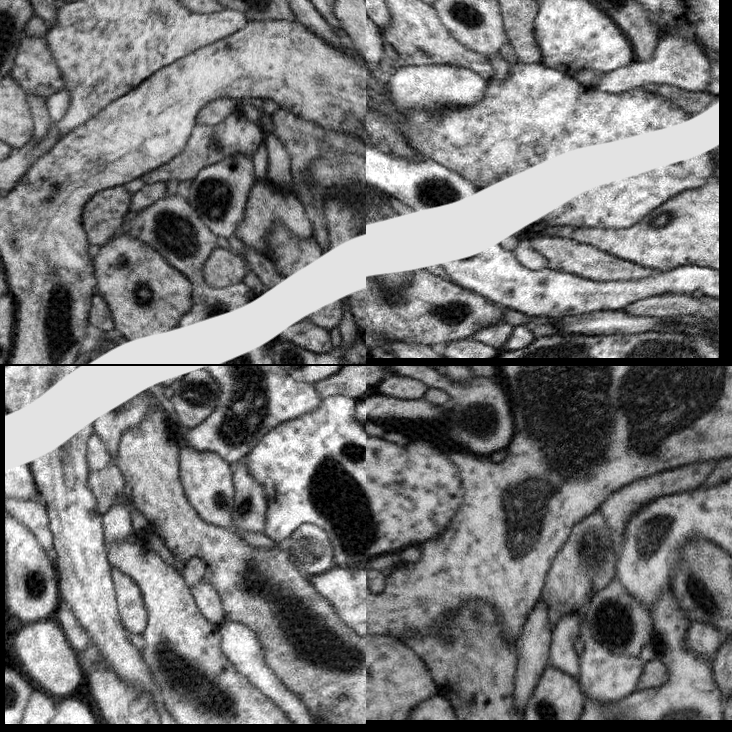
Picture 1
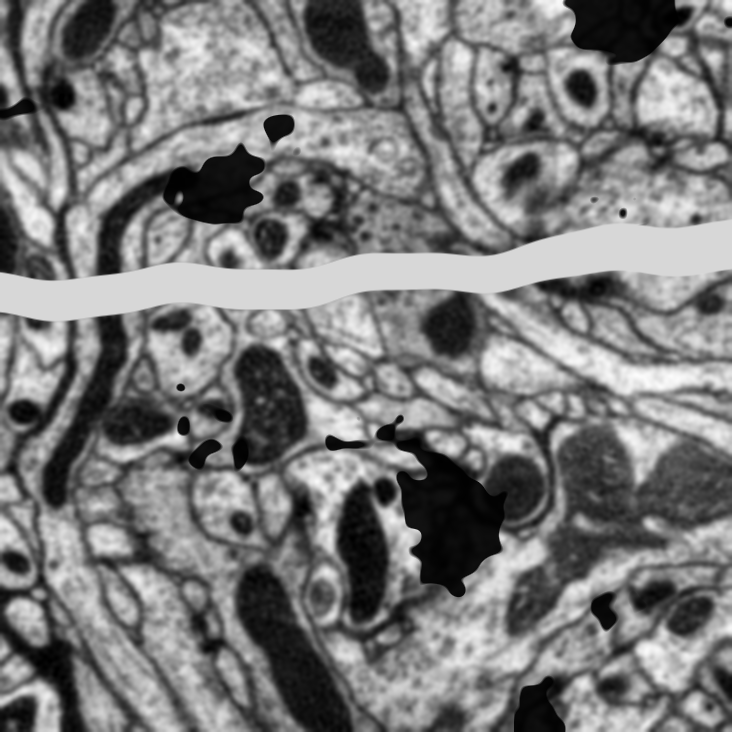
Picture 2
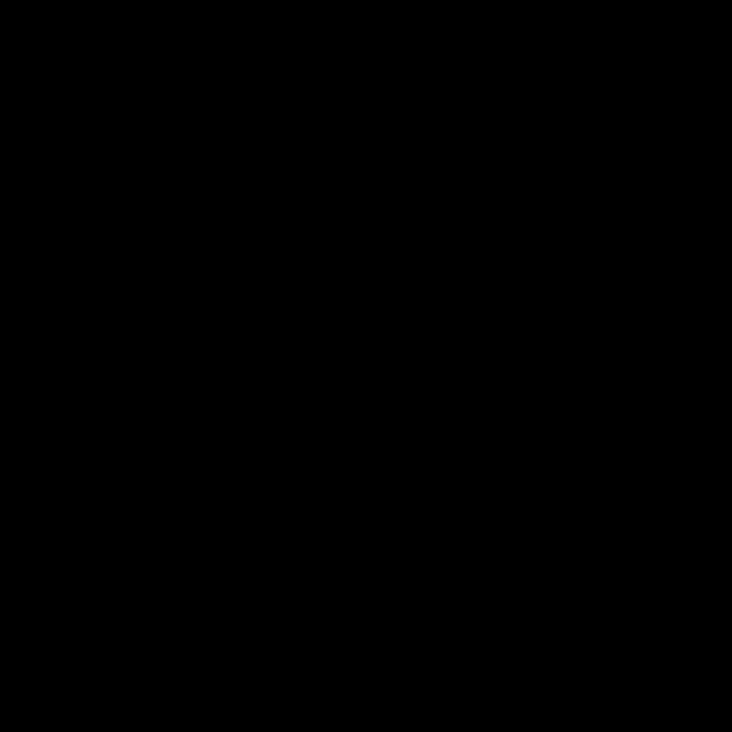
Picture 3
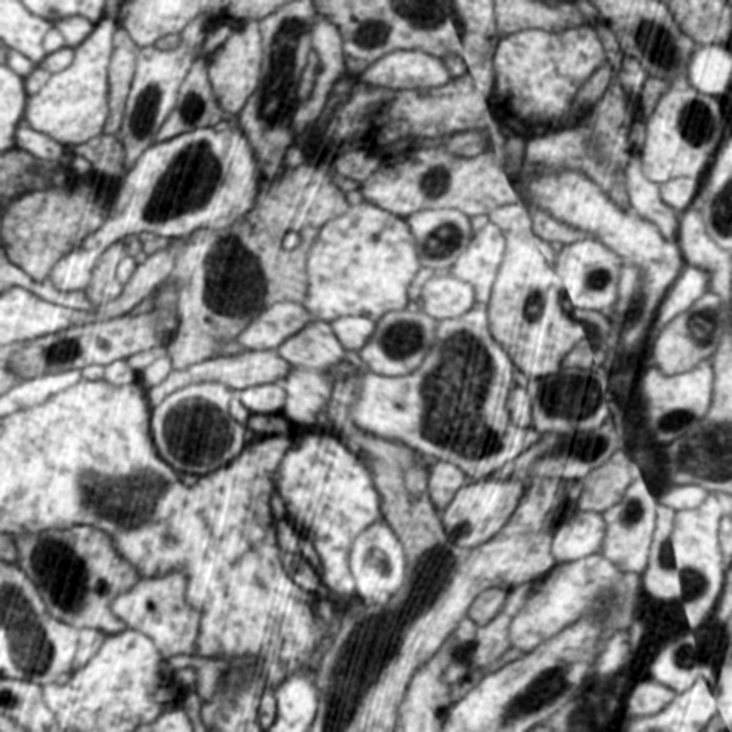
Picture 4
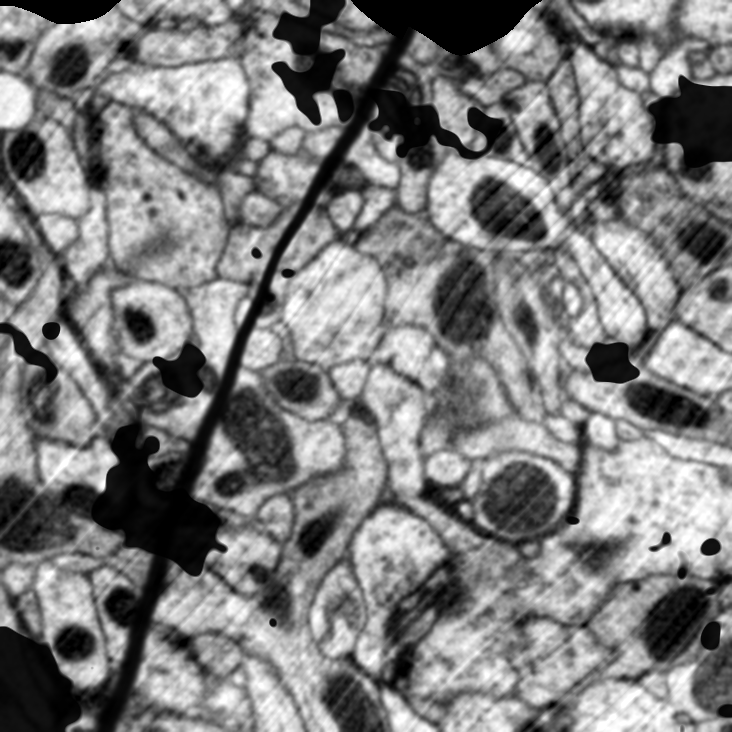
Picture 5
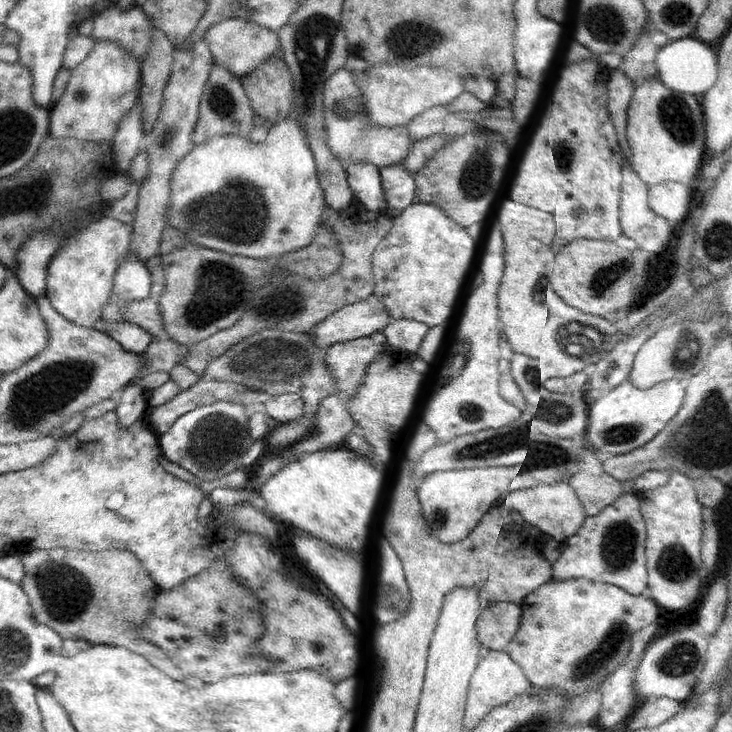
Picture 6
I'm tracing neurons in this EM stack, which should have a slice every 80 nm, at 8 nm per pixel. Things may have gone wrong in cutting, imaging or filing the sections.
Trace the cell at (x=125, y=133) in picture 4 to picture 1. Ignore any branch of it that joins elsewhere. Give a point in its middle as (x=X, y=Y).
(x=470, y=9)

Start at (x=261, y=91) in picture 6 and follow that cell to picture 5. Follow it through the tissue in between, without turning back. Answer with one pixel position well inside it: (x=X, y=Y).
(x=456, y=116)

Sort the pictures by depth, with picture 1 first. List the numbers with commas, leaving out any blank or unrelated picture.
1, 2, 4, 5, 6

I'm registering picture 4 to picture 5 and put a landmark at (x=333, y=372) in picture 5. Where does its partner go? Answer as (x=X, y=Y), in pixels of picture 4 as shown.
(x=370, y=324)

